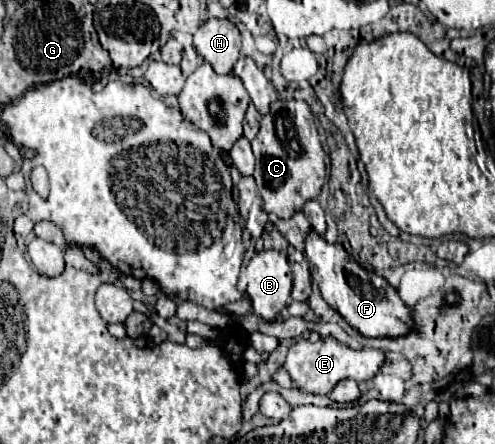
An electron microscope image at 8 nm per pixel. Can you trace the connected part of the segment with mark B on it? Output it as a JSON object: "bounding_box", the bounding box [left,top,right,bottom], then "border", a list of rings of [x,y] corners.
{"bounding_box":[238,250,292,322],"border":[[[264,250],[264,252],[254,254],[254,258],[248,262],[248,266],[240,272],[238,290],[250,300],[256,316],[264,318],[266,322],[276,320],[276,316],[286,306],[290,292],[292,292],[292,270],[290,270],[290,262],[288,262],[286,254],[278,252],[278,250]]]}

